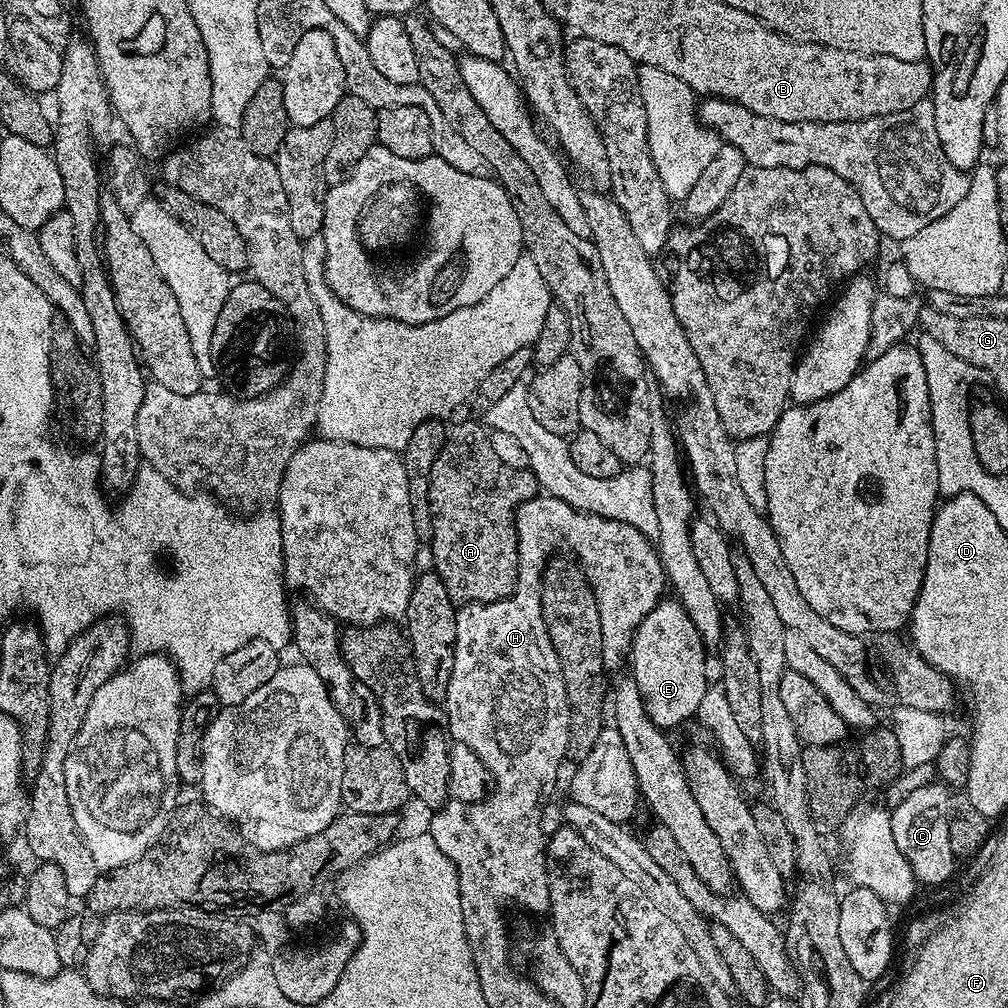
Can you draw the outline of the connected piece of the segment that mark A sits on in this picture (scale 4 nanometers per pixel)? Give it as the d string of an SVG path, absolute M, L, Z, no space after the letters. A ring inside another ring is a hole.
M464 420L448 428L446 442L428 475L428 501L432 515L431 567L442 578L442 586L446 586L453 604L489 604L511 596L518 582L516 508L537 494L536 475L528 468L511 468L500 461L490 447L483 423Z

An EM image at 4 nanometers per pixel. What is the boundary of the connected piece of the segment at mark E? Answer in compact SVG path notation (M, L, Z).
M675 598L661 599L660 603L654 606L654 610L650 610L650 614L646 614L646 618L642 618L642 622L637 626L636 633L632 635L630 649L630 664L632 660L630 678L642 694L642 702L646 706L648 716L659 728L673 730L672 728L696 716L699 702L710 687L708 664L704 661L704 655L706 655L706 649L698 632L698 626L694 626L694 622L690 620L690 614Z

